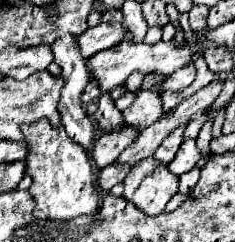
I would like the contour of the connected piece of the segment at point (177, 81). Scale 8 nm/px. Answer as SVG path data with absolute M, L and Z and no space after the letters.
M190 63L188 67L174 71L174 75L168 77L168 79L162 83L160 93L162 93L162 91L182 91L182 89L186 89L186 87L194 81L194 77L196 77L196 69L194 69L194 65Z

